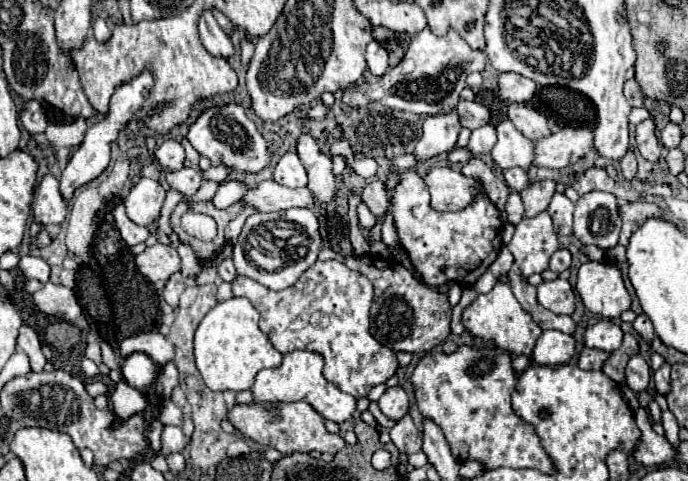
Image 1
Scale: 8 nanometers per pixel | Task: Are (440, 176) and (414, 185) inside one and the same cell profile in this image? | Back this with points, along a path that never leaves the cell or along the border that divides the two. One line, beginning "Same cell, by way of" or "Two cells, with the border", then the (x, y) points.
Two cells, with the border (422, 177), (431, 194), (431, 207), (442, 212), (464, 209), (474, 201), (476, 192), (482, 188)

